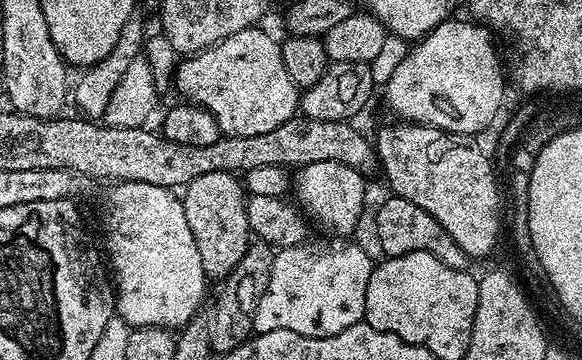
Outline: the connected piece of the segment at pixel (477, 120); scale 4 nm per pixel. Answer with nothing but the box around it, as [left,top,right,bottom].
[385,19,506,135]

